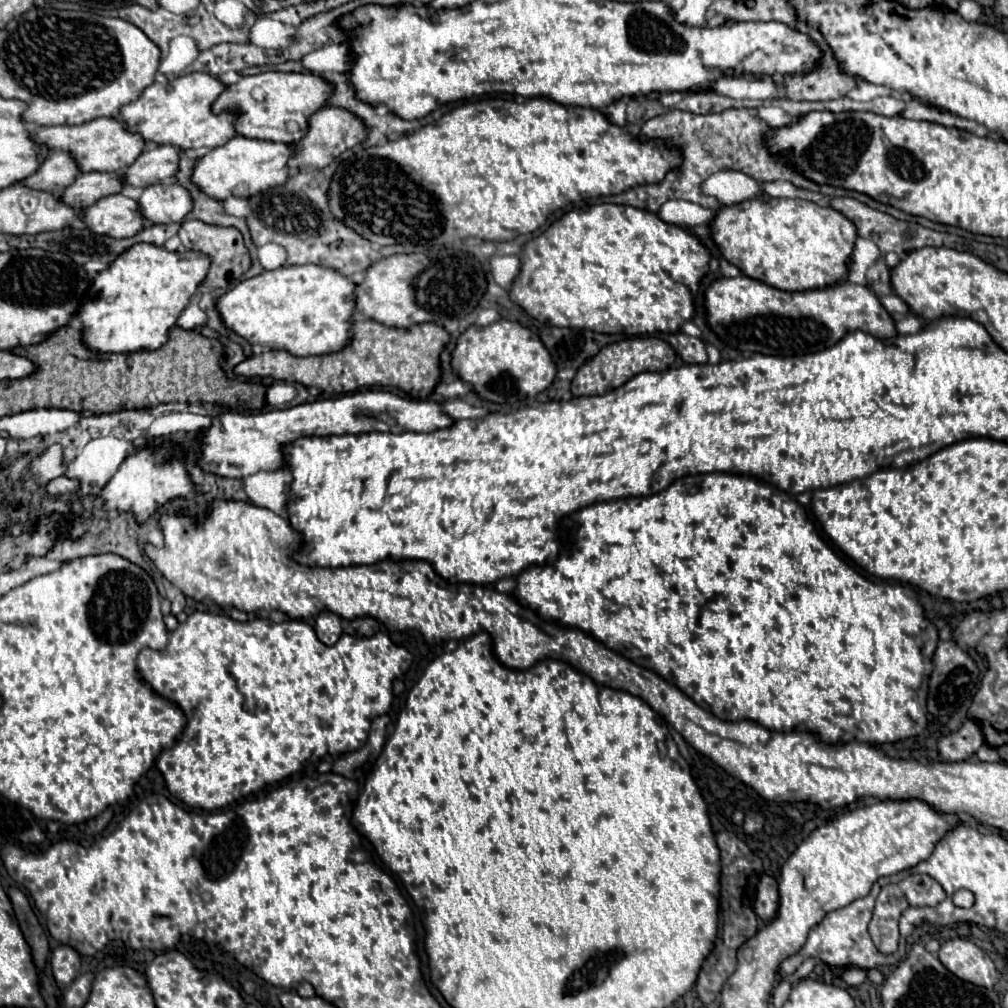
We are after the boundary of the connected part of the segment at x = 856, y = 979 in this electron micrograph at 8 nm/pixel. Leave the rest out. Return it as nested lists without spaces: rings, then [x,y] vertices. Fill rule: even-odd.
[[[848,968],[840,974],[840,978],[848,984],[848,986],[860,986],[866,980],[866,972],[860,968]]]

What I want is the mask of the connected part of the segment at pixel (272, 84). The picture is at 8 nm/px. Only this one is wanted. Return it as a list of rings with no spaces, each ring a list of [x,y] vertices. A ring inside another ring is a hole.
[[[262,72],[256,76],[244,76],[240,82],[230,84],[214,102],[212,110],[220,112],[226,108],[238,108],[240,116],[236,118],[236,132],[246,138],[294,144],[302,140],[302,134],[306,134],[310,114],[326,106],[332,94],[334,84],[312,72]]]

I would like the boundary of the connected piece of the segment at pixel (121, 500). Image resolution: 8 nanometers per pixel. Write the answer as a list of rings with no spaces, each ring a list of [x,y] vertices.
[[[162,446],[158,450],[142,448],[142,450],[136,450],[132,456],[128,456],[118,468],[112,482],[108,482],[102,488],[104,508],[132,512],[140,522],[144,522],[164,502],[178,496],[186,496],[192,490],[192,482],[180,460],[166,460],[168,452],[170,452],[170,446]]]

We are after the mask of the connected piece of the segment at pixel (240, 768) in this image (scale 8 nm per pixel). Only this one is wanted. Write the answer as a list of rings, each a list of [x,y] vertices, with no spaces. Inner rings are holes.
[[[194,612],[188,616],[186,622],[182,622],[172,634],[170,634],[170,642],[164,648],[164,652],[156,652],[150,648],[144,648],[138,654],[136,666],[138,672],[142,676],[142,680],[160,696],[164,696],[166,700],[174,702],[186,716],[188,724],[184,728],[184,734],[180,738],[180,742],[170,748],[164,750],[158,760],[156,766],[164,776],[164,782],[170,790],[170,794],[178,800],[182,800],[184,804],[192,806],[192,808],[202,808],[202,810],[216,810],[216,808],[225,808],[228,804],[258,792],[260,788],[264,788],[266,784],[272,782],[280,782],[286,776],[294,774],[303,768],[304,762],[311,760],[312,756],[318,759],[323,758],[328,754],[336,754],[336,752],[354,752],[358,748],[362,748],[366,744],[368,738],[368,730],[370,730],[370,722],[380,716],[386,714],[392,706],[392,682],[395,679],[403,677],[406,671],[402,668],[407,668],[412,665],[412,654],[406,648],[400,648],[396,644],[392,644],[392,640],[386,634],[374,634],[372,638],[354,638],[344,634],[334,646],[326,646],[318,640],[314,628],[302,620],[286,620],[286,622],[270,622],[264,618],[256,618],[250,622],[236,622],[230,616],[224,614],[210,614],[210,612]],[[230,668],[238,668],[238,680],[230,674]]]

